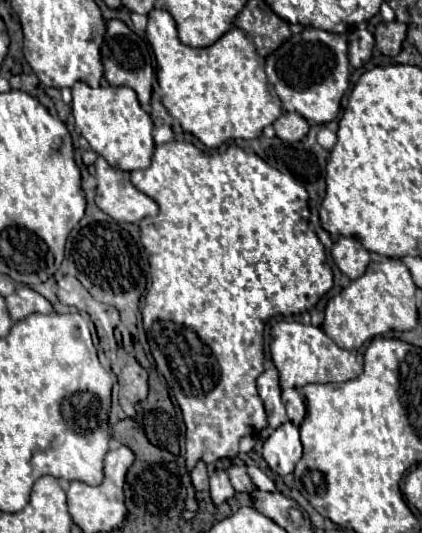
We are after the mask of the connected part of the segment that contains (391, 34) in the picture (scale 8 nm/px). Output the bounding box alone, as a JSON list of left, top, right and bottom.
[374,22,406,56]

